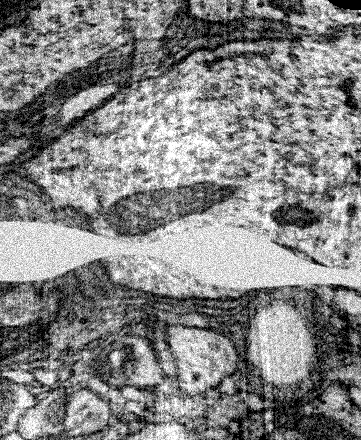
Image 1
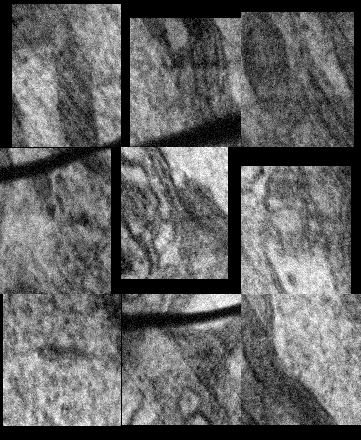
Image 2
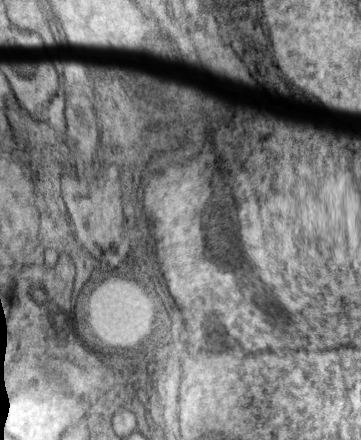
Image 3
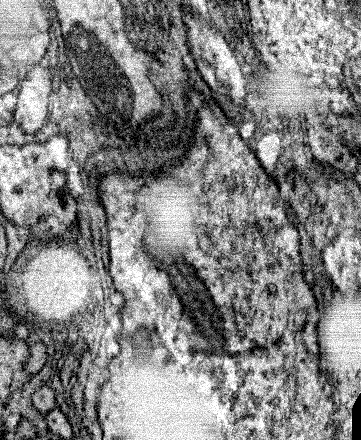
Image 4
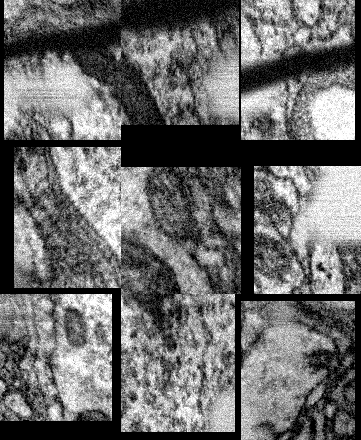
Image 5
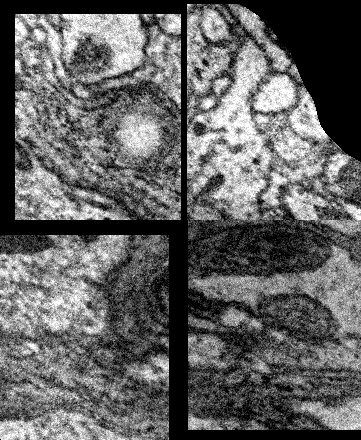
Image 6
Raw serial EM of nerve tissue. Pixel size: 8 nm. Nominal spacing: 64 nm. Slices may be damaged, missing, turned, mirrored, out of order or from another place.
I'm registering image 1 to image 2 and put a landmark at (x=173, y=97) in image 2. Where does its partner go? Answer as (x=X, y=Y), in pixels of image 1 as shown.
(x=155, y=100)

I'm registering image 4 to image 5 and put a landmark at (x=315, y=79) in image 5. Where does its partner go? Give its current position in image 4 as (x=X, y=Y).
(x=38, y=241)

